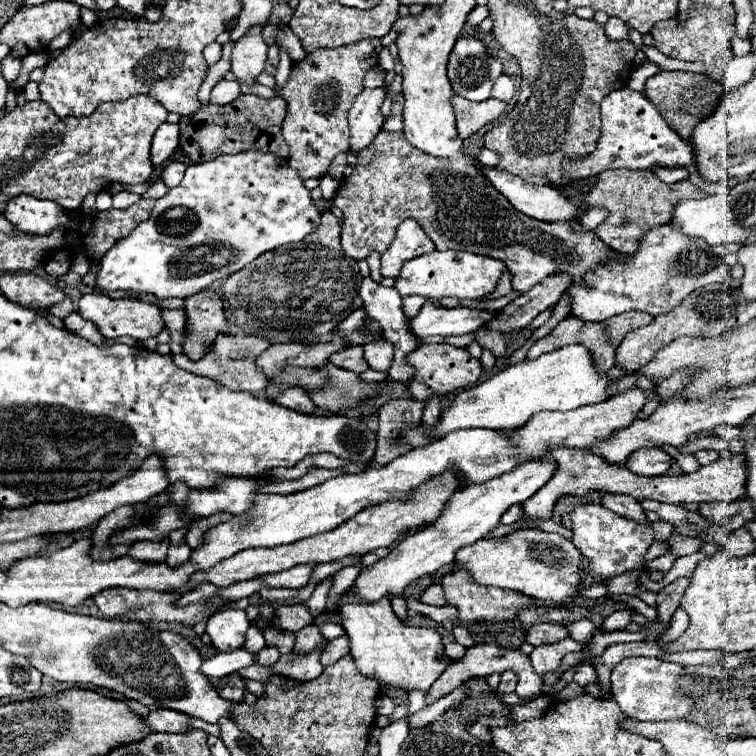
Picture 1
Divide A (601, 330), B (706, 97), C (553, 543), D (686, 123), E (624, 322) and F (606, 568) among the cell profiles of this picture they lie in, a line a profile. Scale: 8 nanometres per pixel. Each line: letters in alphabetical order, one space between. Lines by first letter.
A E
B D
C
F

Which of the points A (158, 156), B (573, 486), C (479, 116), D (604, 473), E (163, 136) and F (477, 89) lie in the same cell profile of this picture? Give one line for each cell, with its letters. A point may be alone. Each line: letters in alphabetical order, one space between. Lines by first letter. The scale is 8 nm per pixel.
A E
B D
C
F

